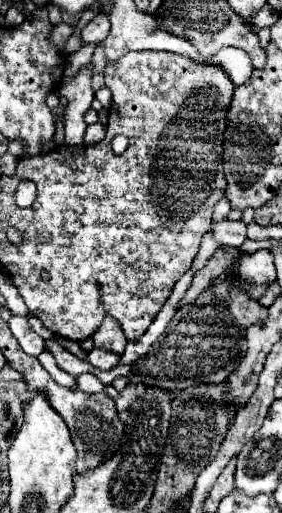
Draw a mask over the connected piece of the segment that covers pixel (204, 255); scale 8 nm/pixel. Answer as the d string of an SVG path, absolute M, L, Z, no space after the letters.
M206 233L206 235L202 237L200 251L198 251L198 255L196 255L194 263L192 263L192 271L194 271L194 275L206 265L206 261L208 261L218 249L220 249L220 245L218 245L218 241L214 241L214 235L212 235L212 233Z

